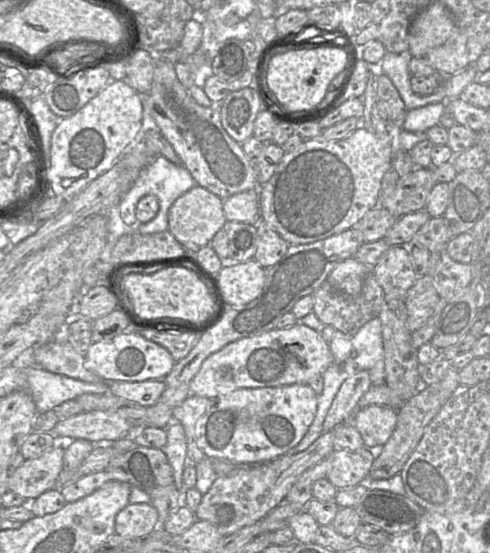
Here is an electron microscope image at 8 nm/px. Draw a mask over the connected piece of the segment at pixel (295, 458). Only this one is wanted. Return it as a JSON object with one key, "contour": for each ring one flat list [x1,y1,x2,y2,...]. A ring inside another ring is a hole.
{"contour":[[330,431,323,433,300,453,286,454,257,465,237,465,229,473,219,476,209,491,203,494,195,512,196,519,212,523,222,536,228,536,260,521,285,499,290,488,305,471,325,459,335,449,334,434]]}

